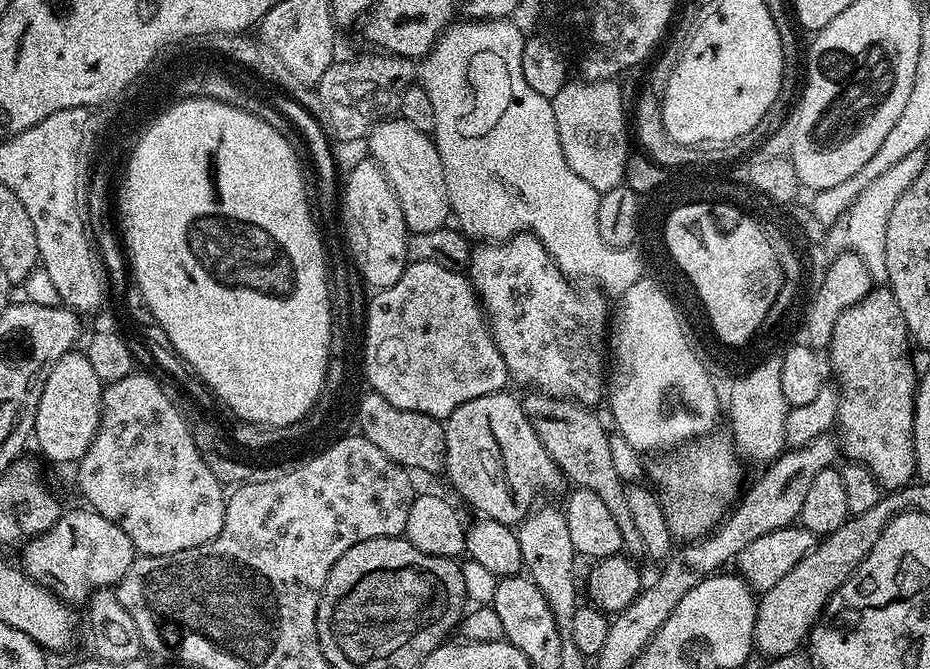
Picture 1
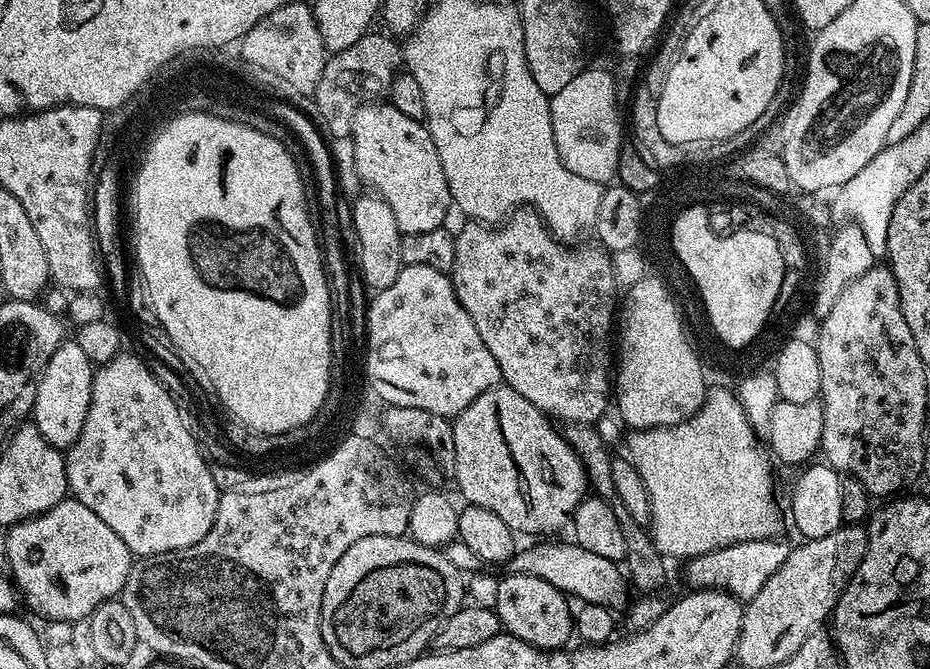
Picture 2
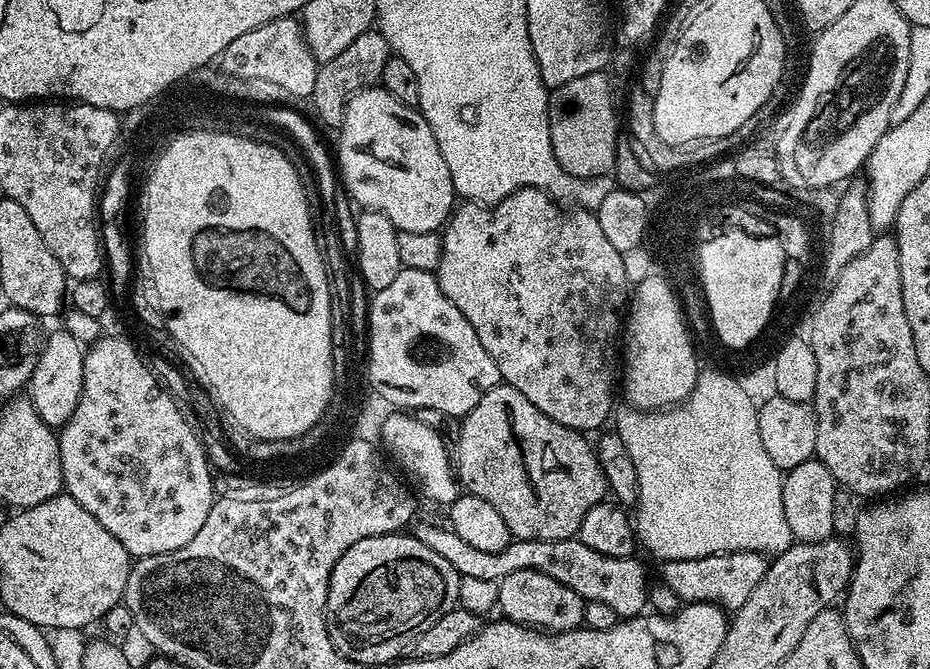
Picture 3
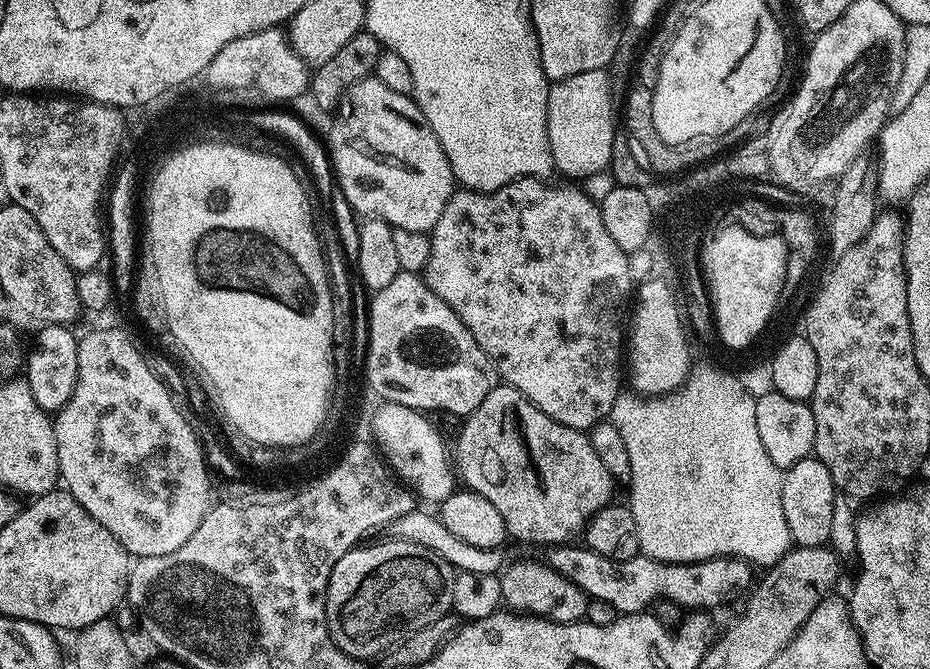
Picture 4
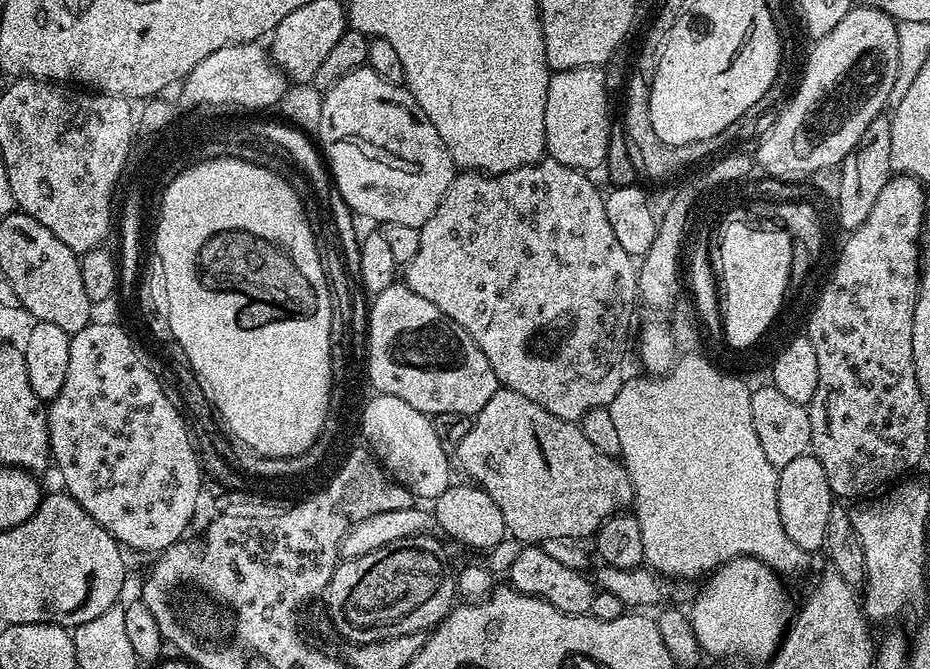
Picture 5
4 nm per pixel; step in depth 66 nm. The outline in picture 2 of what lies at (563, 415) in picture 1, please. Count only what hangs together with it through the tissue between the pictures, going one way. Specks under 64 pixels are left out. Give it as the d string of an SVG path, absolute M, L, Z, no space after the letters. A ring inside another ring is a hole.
M567 425L564 430L565 440L572 449L578 454L580 461L584 466L584 472L588 476L589 487L597 494L609 501L611 510L614 512L614 518L618 521L618 526L622 529L622 538L625 539L626 556L624 559L624 568L631 582L631 585L638 592L645 595L659 593L666 582L666 560L659 550L654 546L651 533L634 518L627 513L626 506L614 494L614 480L611 477L610 466L612 465L612 456L601 438L596 432L596 428L591 425Z

